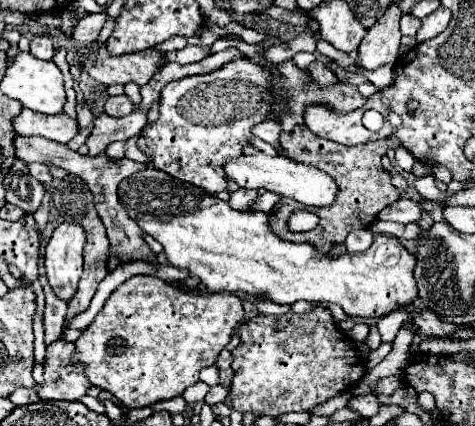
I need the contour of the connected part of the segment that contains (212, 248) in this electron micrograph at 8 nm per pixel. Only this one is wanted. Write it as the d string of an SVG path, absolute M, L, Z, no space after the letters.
M146 167L140 173L124 179L120 183L120 201L128 207L144 207L144 213L138 213L135 221L144 233L152 235L164 247L164 253L170 265L186 269L190 277L198 277L208 291L244 291L254 297L266 297L268 301L280 305L292 305L300 299L312 303L336 303L344 309L346 315L358 319L380 319L396 309L408 307L418 299L418 285L414 279L414 255L390 235L376 235L374 243L360 253L348 253L344 247L338 257L320 251L312 243L292 243L280 239L268 223L268 213L262 211L236 211L228 201L222 201L204 189L176 181L164 171Z

